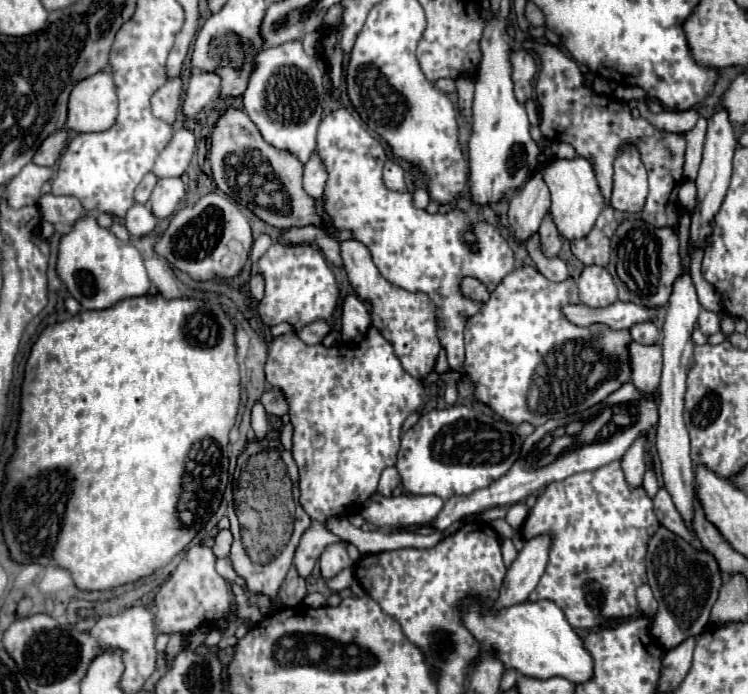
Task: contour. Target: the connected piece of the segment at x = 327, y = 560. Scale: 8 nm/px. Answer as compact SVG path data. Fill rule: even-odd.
M335 542L333 546L327 546L319 558L319 564L321 564L321 574L325 580L333 578L343 568L351 566L351 560L347 556L347 542Z

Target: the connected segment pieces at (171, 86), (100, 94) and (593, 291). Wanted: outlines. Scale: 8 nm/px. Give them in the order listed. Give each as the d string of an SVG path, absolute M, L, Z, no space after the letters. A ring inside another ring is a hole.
M173 78L169 80L163 88L159 88L153 98L151 98L151 106L153 106L153 114L167 122L169 126L175 124L177 120L177 114L179 114L179 108L181 108L181 100L183 100L183 82L181 78Z
M97 72L73 86L69 94L67 128L73 132L103 132L117 118L115 84L109 72Z
M587 266L579 278L579 302L589 308L617 302L617 286L611 274L601 266Z

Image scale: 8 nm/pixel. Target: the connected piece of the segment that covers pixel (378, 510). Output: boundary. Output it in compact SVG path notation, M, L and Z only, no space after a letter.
M373 494L361 510L361 516L379 530L389 530L393 526L415 526L415 524L433 524L437 514L445 506L443 498L437 496L381 496Z

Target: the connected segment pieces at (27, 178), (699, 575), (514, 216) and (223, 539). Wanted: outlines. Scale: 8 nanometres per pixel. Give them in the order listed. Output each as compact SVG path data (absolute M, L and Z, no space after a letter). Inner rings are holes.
M27 164L9 184L7 184L7 196L5 200L9 202L11 208L23 208L23 206L31 206L37 204L39 200L39 190L43 186L43 182L51 180L53 170L45 168L45 166L35 166L35 164Z
M659 528L649 540L647 548L647 576L649 586L659 602L659 610L651 622L651 634L657 642L671 650L685 642L685 638L697 638L709 626L709 612L717 600L721 576L715 558L687 544L667 528Z
M541 168L529 178L529 182L519 190L507 210L509 226L513 226L513 238L517 244L525 244L525 238L539 230L541 218L549 210L549 190L541 180Z
M219 530L219 534L215 536L215 544L213 544L213 552L215 556L227 556L229 548L231 548L231 532L229 530Z

